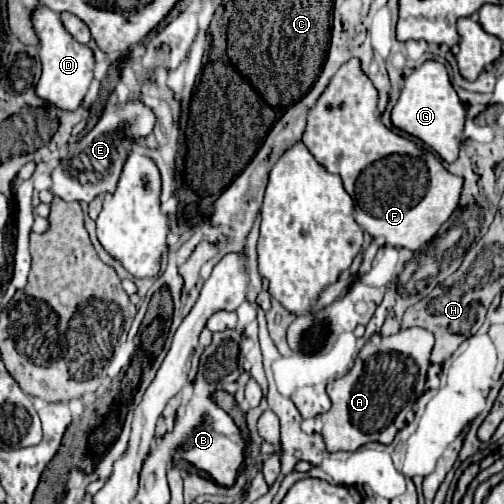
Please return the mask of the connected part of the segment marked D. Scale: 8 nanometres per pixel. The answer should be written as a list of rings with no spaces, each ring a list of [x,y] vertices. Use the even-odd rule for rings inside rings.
[[[39,6],[35,12],[33,12],[33,26],[35,26],[35,32],[41,40],[41,48],[39,48],[39,58],[41,58],[41,64],[43,64],[43,74],[37,82],[37,90],[35,94],[47,102],[47,104],[53,104],[55,108],[61,108],[61,110],[77,110],[89,90],[89,84],[93,80],[93,52],[79,44],[61,24],[59,20],[59,14],[55,14],[53,10],[49,10],[47,6]]]

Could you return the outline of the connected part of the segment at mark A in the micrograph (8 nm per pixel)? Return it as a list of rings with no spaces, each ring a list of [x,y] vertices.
[[[401,328],[393,336],[373,334],[367,340],[355,366],[345,376],[327,384],[327,394],[333,404],[329,412],[321,414],[321,436],[329,452],[357,450],[367,442],[393,442],[397,430],[405,426],[413,404],[425,392],[433,342],[433,334],[425,328]]]

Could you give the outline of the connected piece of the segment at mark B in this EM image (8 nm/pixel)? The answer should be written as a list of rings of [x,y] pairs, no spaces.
[[[227,328],[223,332],[213,332],[213,342],[205,348],[199,360],[199,370],[193,382],[193,398],[185,406],[185,414],[181,414],[175,420],[175,426],[165,432],[161,442],[155,450],[149,452],[149,456],[143,462],[141,474],[153,474],[153,476],[165,476],[169,464],[173,462],[175,454],[179,458],[193,462],[197,470],[207,472],[217,484],[221,486],[233,486],[237,470],[245,458],[245,440],[235,426],[233,418],[225,414],[213,400],[215,384],[219,384],[221,378],[225,378],[231,370],[237,370],[237,354],[239,354],[239,340],[241,334],[235,328]]]

